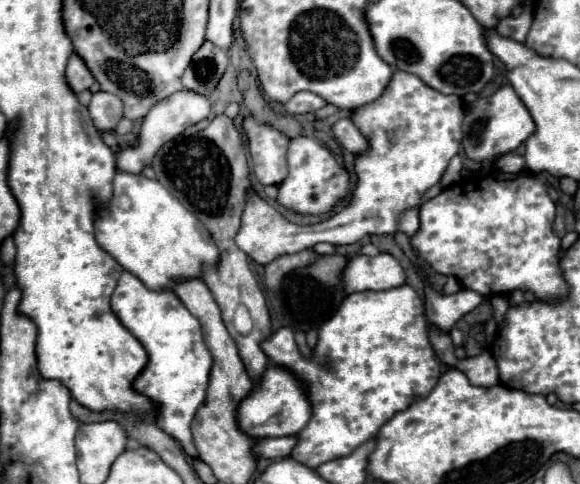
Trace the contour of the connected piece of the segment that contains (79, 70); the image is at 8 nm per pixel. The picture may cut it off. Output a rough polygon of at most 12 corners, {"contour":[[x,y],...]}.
{"contour":[[79,54],[69,58],[65,76],[73,92],[95,82]]}

